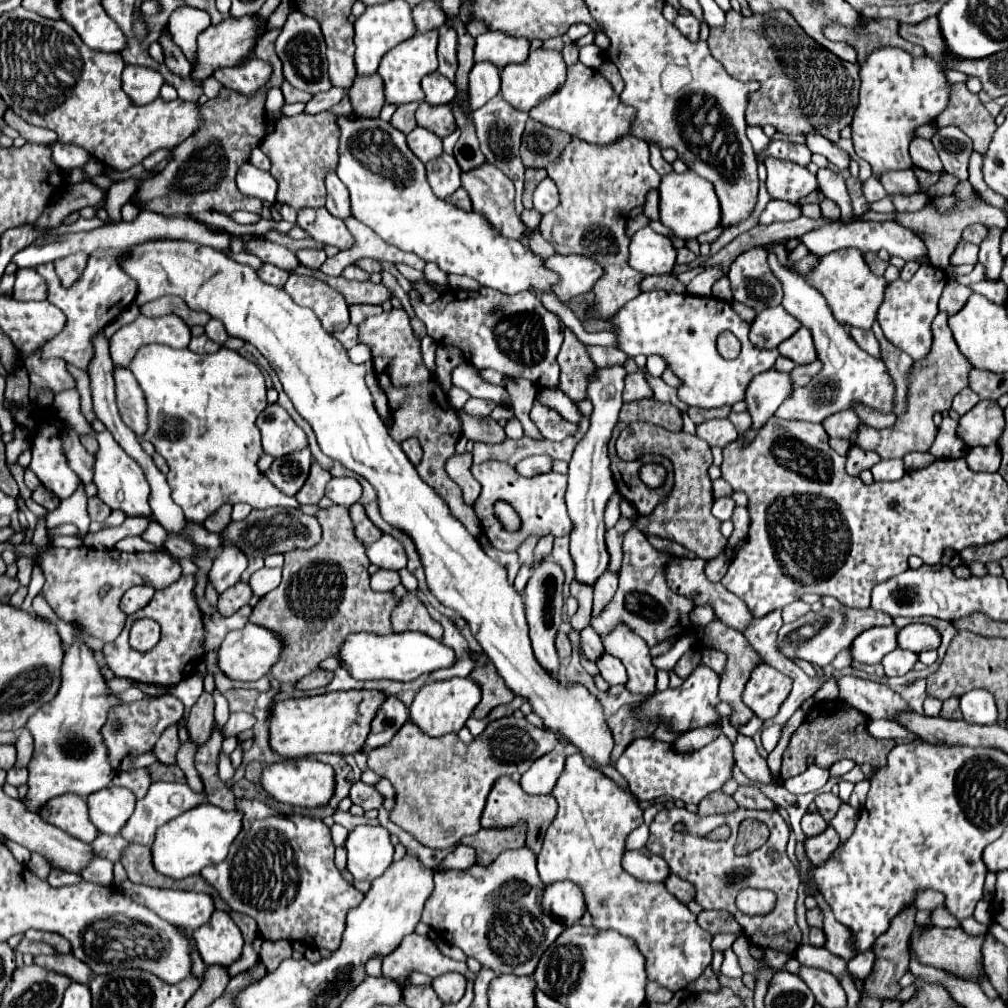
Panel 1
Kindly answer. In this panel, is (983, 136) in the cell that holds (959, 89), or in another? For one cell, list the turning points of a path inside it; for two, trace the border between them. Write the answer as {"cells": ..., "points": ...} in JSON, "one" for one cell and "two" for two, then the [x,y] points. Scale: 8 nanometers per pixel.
{"cells":"one","points":[[971,107]]}

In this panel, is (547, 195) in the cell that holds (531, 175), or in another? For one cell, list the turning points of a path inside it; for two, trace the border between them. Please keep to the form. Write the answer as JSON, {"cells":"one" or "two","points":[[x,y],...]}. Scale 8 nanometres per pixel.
{"cells":"two","points":[[534,208],[532,202],[533,193],[535,192],[537,185],[541,181],[543,181],[543,179],[546,179],[548,176]]}

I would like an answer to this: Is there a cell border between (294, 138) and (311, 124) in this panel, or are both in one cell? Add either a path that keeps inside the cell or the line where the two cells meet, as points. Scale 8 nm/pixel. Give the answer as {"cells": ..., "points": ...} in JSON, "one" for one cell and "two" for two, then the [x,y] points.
{"cells":"one","points":[[304,135]]}

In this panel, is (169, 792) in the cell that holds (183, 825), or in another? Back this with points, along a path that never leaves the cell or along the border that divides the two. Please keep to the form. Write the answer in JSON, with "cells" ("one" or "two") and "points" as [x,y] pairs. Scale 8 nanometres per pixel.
{"cells":"two","points":[[156,832],[161,825],[167,824],[171,819],[181,815],[181,813],[186,813],[189,809],[194,809],[197,805],[204,803]]}

